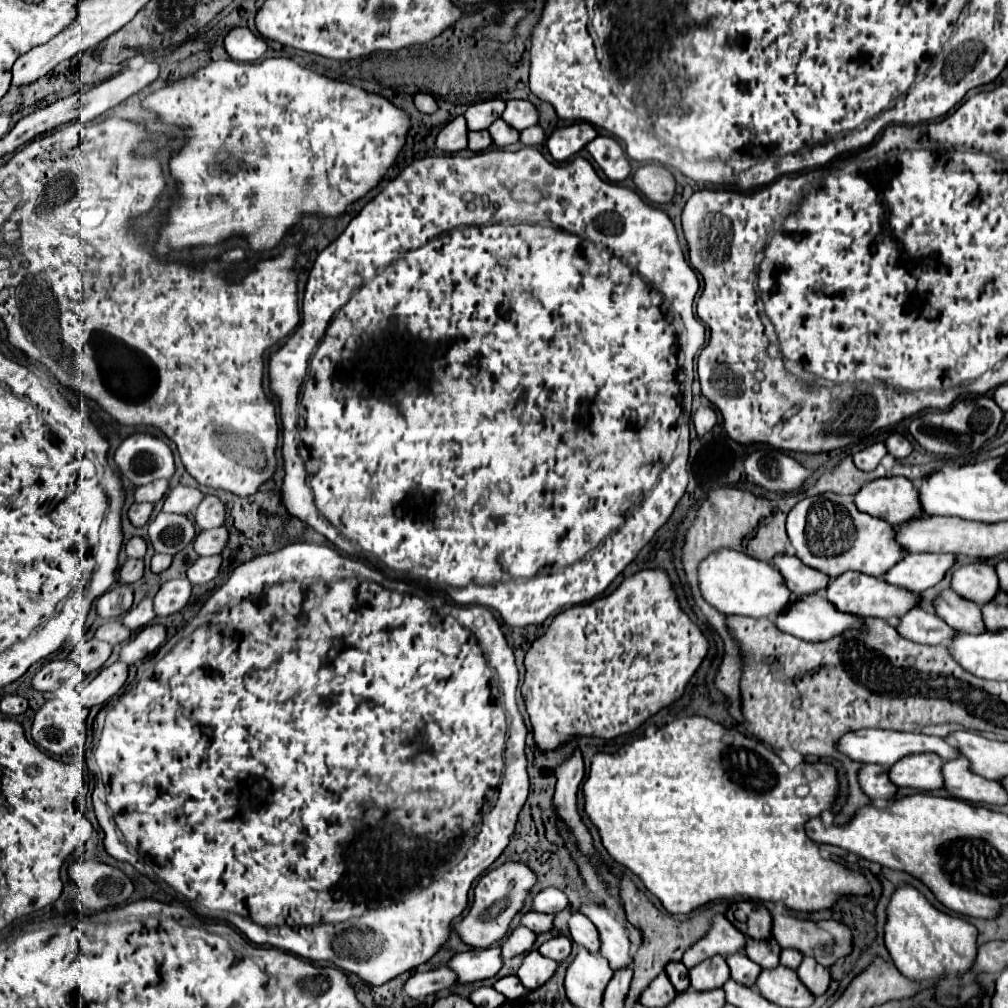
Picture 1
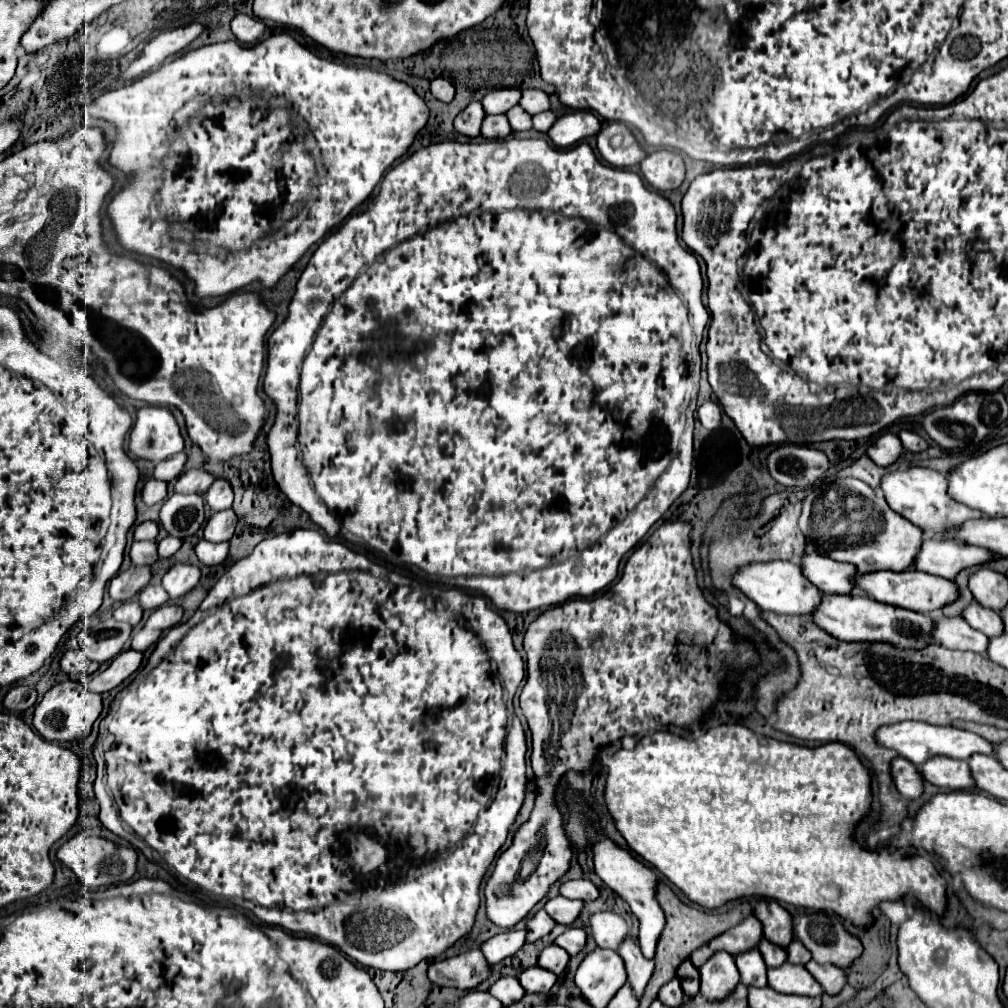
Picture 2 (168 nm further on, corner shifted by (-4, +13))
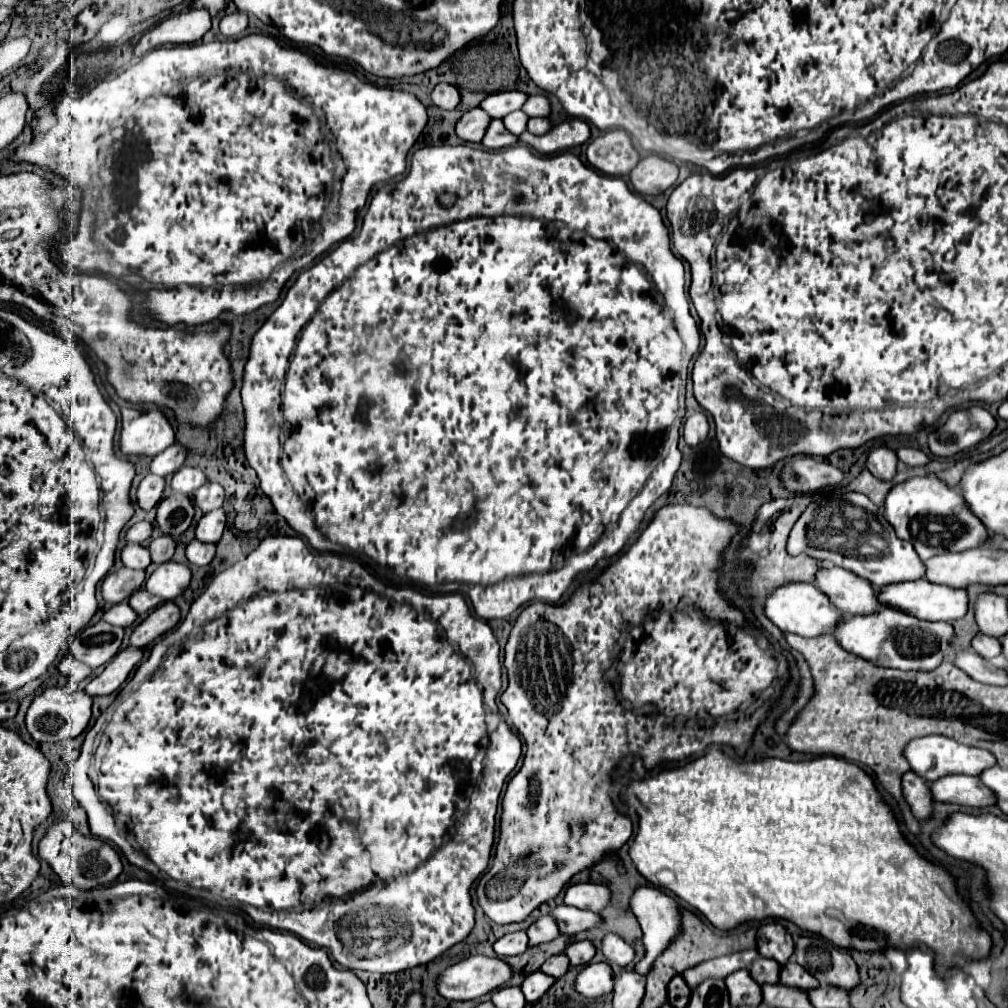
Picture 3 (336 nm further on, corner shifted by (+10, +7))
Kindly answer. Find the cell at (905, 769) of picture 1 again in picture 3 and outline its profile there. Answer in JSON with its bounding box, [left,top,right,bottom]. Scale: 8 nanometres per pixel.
[930,774,996,806]

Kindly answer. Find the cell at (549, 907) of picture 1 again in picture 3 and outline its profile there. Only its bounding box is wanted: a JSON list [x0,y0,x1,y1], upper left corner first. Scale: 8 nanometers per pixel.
[564,882,610,912]

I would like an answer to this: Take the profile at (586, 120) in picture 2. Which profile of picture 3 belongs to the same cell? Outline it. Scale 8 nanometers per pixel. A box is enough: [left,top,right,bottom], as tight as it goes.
[520,120,590,154]

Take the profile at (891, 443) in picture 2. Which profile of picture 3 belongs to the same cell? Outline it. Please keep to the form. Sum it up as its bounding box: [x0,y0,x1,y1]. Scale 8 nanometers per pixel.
[864,446,898,480]

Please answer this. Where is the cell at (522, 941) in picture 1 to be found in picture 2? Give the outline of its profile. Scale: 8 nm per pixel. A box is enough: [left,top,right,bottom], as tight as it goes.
[528,910,556,942]

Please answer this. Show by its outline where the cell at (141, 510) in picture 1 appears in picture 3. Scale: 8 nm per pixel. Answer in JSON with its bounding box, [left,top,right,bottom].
[136,474,164,510]

